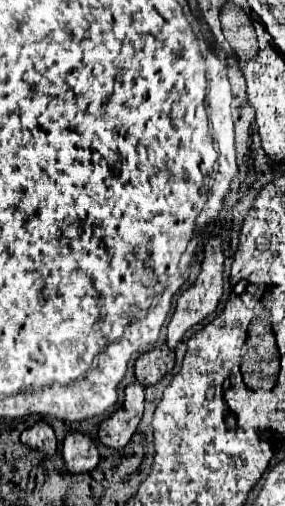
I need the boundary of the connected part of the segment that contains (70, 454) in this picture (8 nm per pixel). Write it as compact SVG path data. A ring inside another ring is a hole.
M66 432L62 456L64 456L66 468L72 474L90 472L100 462L100 454L98 454L96 442L92 440L92 436L80 434L80 432Z

